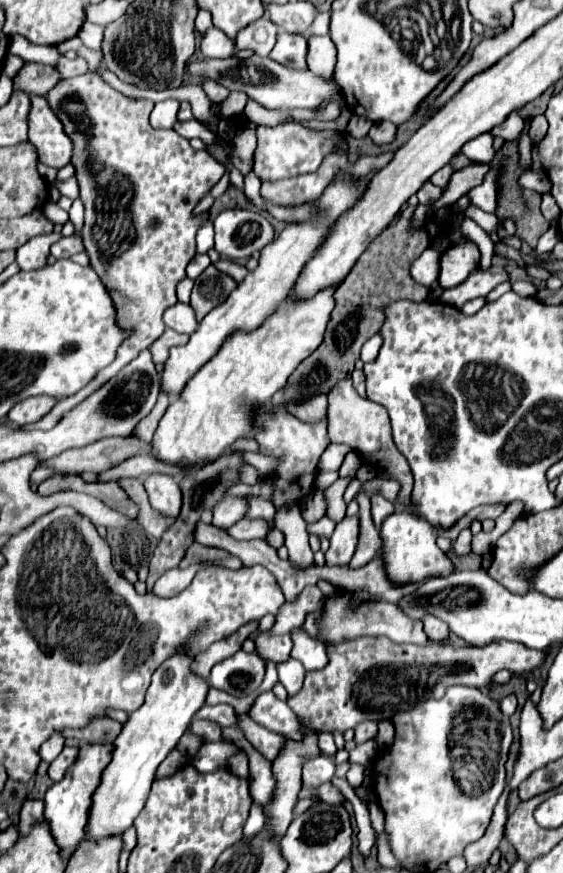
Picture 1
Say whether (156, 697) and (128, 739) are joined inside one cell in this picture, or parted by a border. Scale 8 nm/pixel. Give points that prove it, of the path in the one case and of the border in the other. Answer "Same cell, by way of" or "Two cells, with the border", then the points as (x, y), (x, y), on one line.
Same cell, by way of (143, 720)

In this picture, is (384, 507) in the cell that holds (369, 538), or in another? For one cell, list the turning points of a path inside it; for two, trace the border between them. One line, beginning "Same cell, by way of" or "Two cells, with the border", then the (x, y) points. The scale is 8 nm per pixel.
Two cells, with the border (370, 497), (372, 519), (375, 523), (375, 526), (378, 529), (380, 529)

